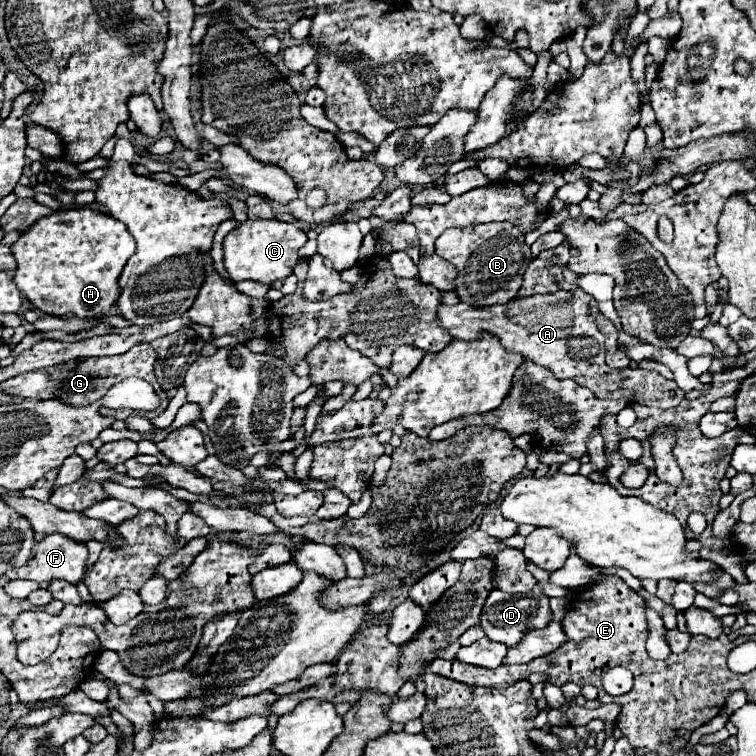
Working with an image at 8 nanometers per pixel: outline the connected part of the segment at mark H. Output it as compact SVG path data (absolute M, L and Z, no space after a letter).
M88 207L60 209L48 217L38 219L36 225L30 227L30 233L22 233L20 239L12 245L12 255L18 263L14 281L22 295L44 313L58 317L102 317L120 295L118 277L126 261L134 255L134 249L136 241L132 233L118 219Z

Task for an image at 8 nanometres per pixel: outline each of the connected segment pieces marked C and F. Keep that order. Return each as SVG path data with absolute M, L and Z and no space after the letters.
M278 219L244 221L232 229L224 239L224 267L232 281L254 279L264 285L272 285L276 279L284 279L298 263L298 249L308 241L306 233L292 223Z
M52 533L52 535L46 535L40 543L34 545L28 565L20 567L16 571L16 577L12 577L12 569L10 569L10 573L6 573L6 577L8 579L32 579L36 583L42 583L42 581L50 583L54 579L64 579L68 583L78 583L78 581L84 579L86 561L88 561L88 549L86 549L84 543L72 541L70 537L64 537L60 533Z

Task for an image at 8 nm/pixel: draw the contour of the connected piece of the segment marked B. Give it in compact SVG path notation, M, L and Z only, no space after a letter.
M508 221L480 223L466 229L458 227L446 229L436 239L436 253L458 270L456 289L454 289L458 299L462 303L478 307L490 307L514 299L522 285L524 269L532 261L530 247L524 241L524 233L516 225L510 225Z

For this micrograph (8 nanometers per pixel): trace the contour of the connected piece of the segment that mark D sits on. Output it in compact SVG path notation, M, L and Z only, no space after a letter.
M534 587L530 593L522 593L522 595L492 589L490 595L486 597L486 605L482 607L482 617L480 617L480 625L482 625L484 633L486 633L486 637L490 641L504 643L506 647L518 645L518 641L522 641L522 637L530 629L546 627L548 621L550 621L548 597L544 595L544 591L540 587Z

